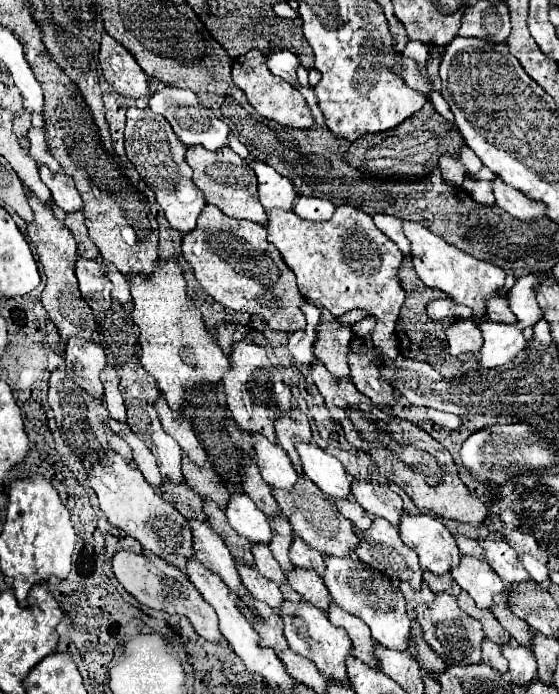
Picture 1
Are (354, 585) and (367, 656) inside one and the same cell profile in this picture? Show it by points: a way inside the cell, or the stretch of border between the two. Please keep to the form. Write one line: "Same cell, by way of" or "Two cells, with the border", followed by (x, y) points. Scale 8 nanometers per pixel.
Two cells, with the border (333, 602), (344, 609), (344, 611), (351, 613), (354, 617), (359, 617), (366, 623), (377, 644)

